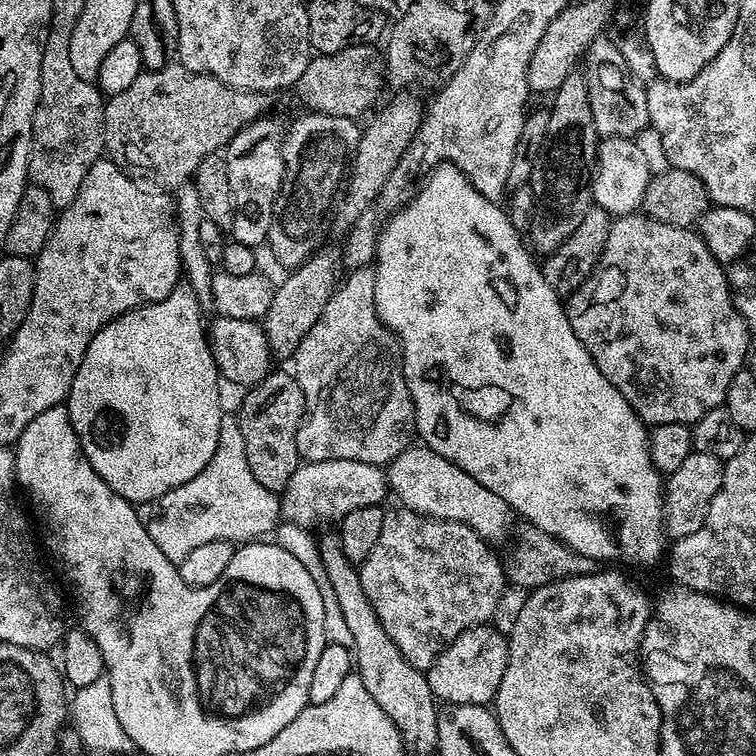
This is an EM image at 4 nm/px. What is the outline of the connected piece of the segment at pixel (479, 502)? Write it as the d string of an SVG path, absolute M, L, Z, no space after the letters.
M409 446L387 465L386 475L391 495L400 499L399 507L409 512L417 512L435 520L462 522L470 526L483 540L495 542L508 532L514 521L514 513L494 490L486 490L482 482L470 478L466 470L454 466L442 454L427 446Z

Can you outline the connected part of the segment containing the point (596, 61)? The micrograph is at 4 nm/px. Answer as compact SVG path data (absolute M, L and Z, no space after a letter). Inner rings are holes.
M604 34L596 37L582 55L582 75L590 94L590 114L594 114L597 137L634 138L643 128L649 127L646 91L632 75L630 66L626 66L619 43L606 37Z

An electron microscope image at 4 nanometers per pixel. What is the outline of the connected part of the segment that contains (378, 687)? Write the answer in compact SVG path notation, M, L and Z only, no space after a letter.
M339 535L320 536L319 540L321 562L324 563L327 587L337 596L339 609L353 635L354 668L362 678L362 686L370 690L374 702L382 706L382 710L394 722L400 731L400 737L405 745L417 748L420 752L436 752L436 713L438 701L432 695L428 685L428 677L414 666L402 654L402 650L386 634L380 624L376 611L362 590L360 573L357 565L348 561L340 545Z

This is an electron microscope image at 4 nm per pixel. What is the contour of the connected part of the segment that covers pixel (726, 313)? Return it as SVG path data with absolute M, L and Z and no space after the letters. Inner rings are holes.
M629 214L627 216L618 216L613 219L610 238L606 238L606 246L600 255L600 261L596 264L595 270L588 275L586 282L577 292L573 292L566 300L566 311L568 321L582 346L594 358L598 370L606 374L606 378L612 385L620 391L630 402L633 413L644 421L645 425L655 426L658 424L695 424L702 414L710 410L721 407L726 398L726 390L730 390L730 382L734 374L738 374L745 367L750 351L749 326L743 320L742 314L738 312L733 304L734 293L728 287L728 279L724 273L725 265L720 264L710 254L699 231L689 228L679 228L674 225L667 225L666 222L656 221L654 218L645 214Z

